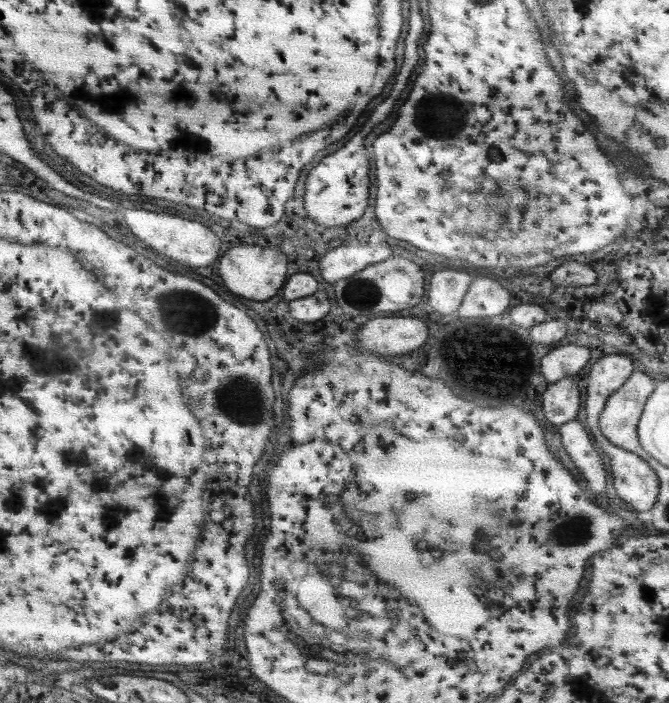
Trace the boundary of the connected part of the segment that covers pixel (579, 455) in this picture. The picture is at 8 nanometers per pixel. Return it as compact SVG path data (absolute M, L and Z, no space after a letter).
M573 419L559 426L559 434L561 434L559 438L561 438L561 444L563 444L567 456L577 466L577 470L585 478L587 486L595 494L603 494L605 477L608 472L603 468L602 457L585 428L579 421Z

